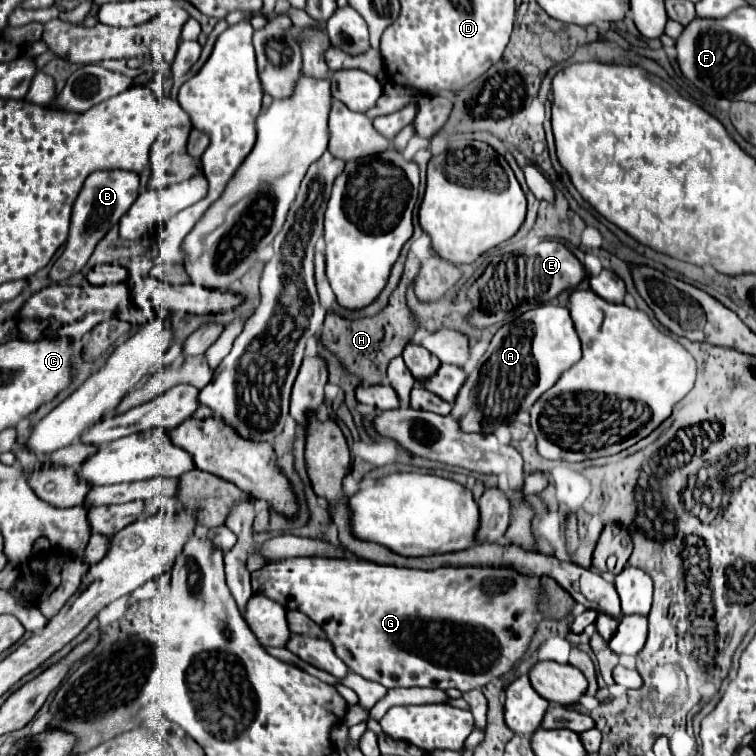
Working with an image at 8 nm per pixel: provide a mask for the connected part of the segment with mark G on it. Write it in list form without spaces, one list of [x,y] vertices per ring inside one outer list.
[[[286,558],[278,562],[270,562],[264,568],[252,572],[252,590],[254,594],[264,594],[282,604],[286,610],[298,610],[304,612],[308,618],[312,618],[318,626],[326,630],[328,640],[334,646],[334,652],[338,658],[344,660],[344,664],[354,670],[356,674],[380,682],[386,688],[396,686],[430,686],[430,688],[458,688],[460,692],[468,692],[474,688],[482,688],[494,678],[500,678],[512,666],[524,656],[528,642],[536,630],[538,624],[538,588],[530,588],[526,582],[526,576],[506,570],[506,568],[478,568],[478,566],[464,566],[464,568],[436,568],[436,570],[414,570],[414,568],[398,568],[398,566],[386,566],[386,564],[374,564],[370,560],[362,558]]]

